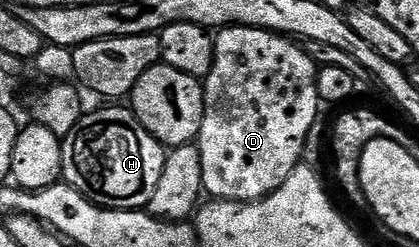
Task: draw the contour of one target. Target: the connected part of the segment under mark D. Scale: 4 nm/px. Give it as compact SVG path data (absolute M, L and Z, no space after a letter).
M222 27L216 32L213 41L213 64L203 76L203 86L205 88L205 112L201 128L197 134L195 145L199 149L199 161L203 169L203 181L201 182L204 194L210 200L231 201L232 203L254 203L279 189L287 177L302 162L301 154L305 151L305 142L309 139L309 130L317 123L317 72L318 64L314 63L304 46L298 45L292 38L284 35L276 35L274 31L264 31L258 27Z

